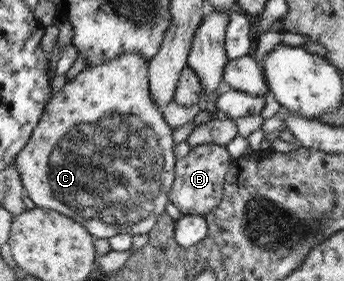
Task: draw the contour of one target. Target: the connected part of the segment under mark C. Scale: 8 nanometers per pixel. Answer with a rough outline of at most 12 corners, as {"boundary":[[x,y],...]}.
{"boundary":[[149,63],[86,66],[16,168],[94,238],[148,234],[174,182]]}

